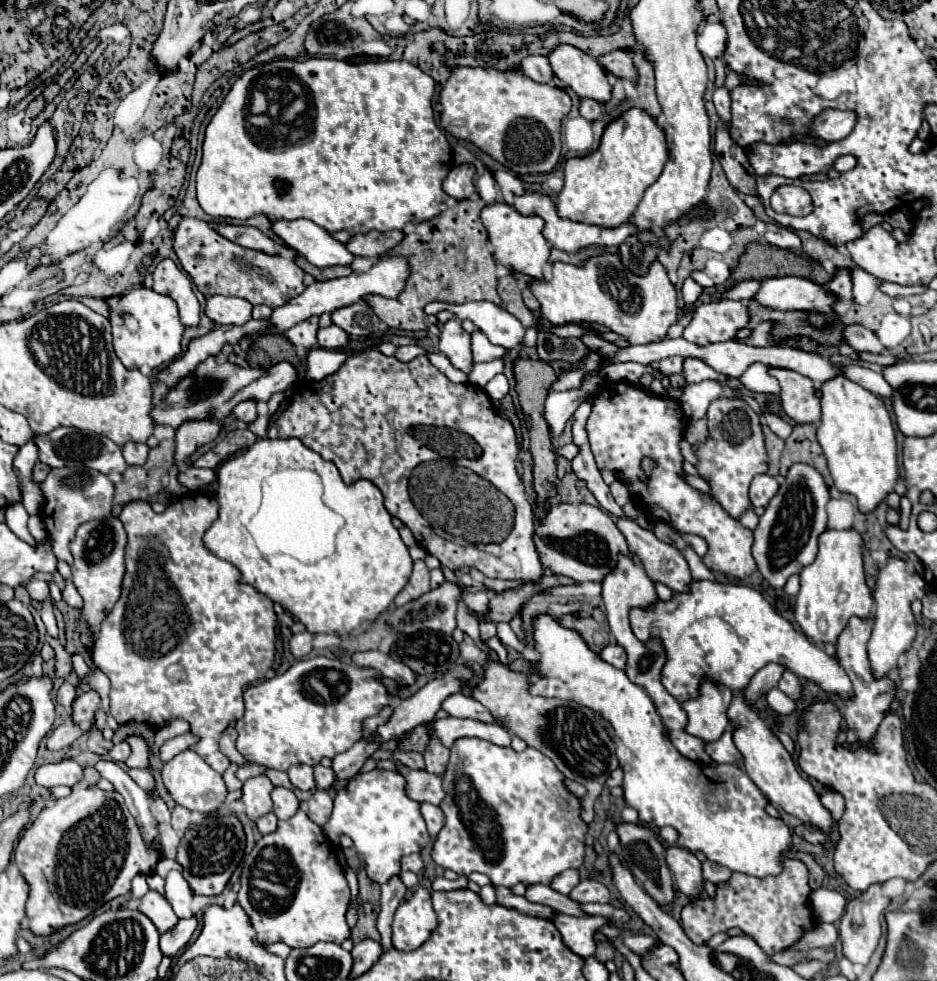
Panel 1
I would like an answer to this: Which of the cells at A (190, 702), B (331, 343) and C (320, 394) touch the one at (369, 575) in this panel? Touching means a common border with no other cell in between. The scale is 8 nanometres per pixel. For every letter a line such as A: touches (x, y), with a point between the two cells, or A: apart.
A: touches (226, 559)
B: apart
C: touches (337, 468)

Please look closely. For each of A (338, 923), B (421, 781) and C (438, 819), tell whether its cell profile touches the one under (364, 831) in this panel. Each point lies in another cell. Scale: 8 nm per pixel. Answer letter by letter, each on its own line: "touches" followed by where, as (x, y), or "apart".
A: touches (326, 837)
B: touches (406, 787)
C: touches (425, 822)

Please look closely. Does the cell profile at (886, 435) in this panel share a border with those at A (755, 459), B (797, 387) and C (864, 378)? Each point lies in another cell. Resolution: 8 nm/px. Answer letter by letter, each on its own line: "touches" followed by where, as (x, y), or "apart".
A: apart
B: touches (820, 410)
C: touches (859, 383)

